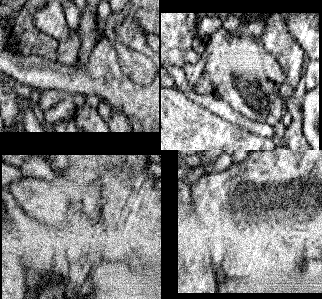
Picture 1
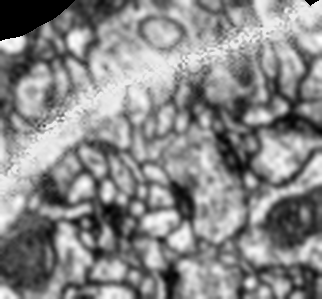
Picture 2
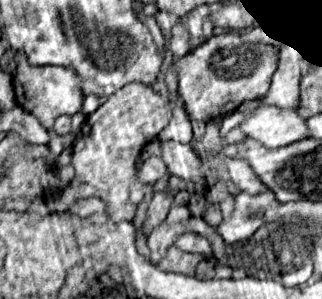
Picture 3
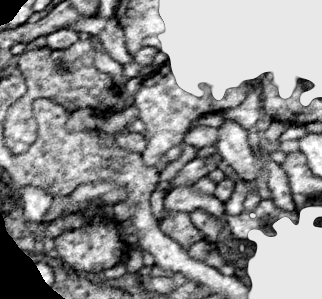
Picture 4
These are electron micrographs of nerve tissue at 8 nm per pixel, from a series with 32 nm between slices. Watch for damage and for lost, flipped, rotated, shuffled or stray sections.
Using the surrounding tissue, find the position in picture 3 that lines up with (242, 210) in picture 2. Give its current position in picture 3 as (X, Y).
(122, 94)

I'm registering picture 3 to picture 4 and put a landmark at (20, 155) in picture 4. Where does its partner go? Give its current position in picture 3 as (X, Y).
(0, 272)

